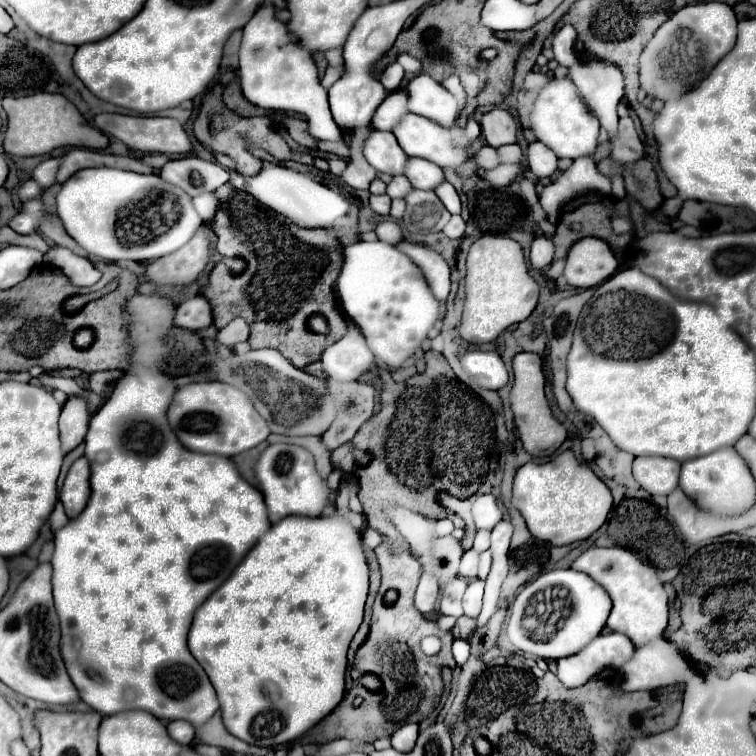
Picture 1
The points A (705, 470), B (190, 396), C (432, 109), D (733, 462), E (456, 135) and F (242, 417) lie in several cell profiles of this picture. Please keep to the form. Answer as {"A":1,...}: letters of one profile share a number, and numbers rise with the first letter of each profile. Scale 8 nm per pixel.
{"A":1,"B":2,"C":3,"D":1,"E":4,"F":2}

